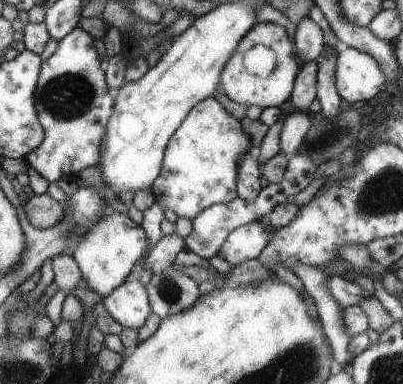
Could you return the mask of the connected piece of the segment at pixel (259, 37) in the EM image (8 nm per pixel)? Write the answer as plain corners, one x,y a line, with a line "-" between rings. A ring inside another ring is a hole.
261,22
256,24
239,42
235,52
229,58
227,64
224,65
223,72
220,73
220,87
224,95
238,105
244,105
246,108
251,106
260,107
262,110
271,106
280,107
280,103
284,103
290,96
292,91
292,81
294,75
298,71
294,53
292,53
292,45
287,39
287,35
279,24
-
254,53
254,63
272,63
272,71
268,75
258,75
258,73
248,73
244,67
244,55
252,55

